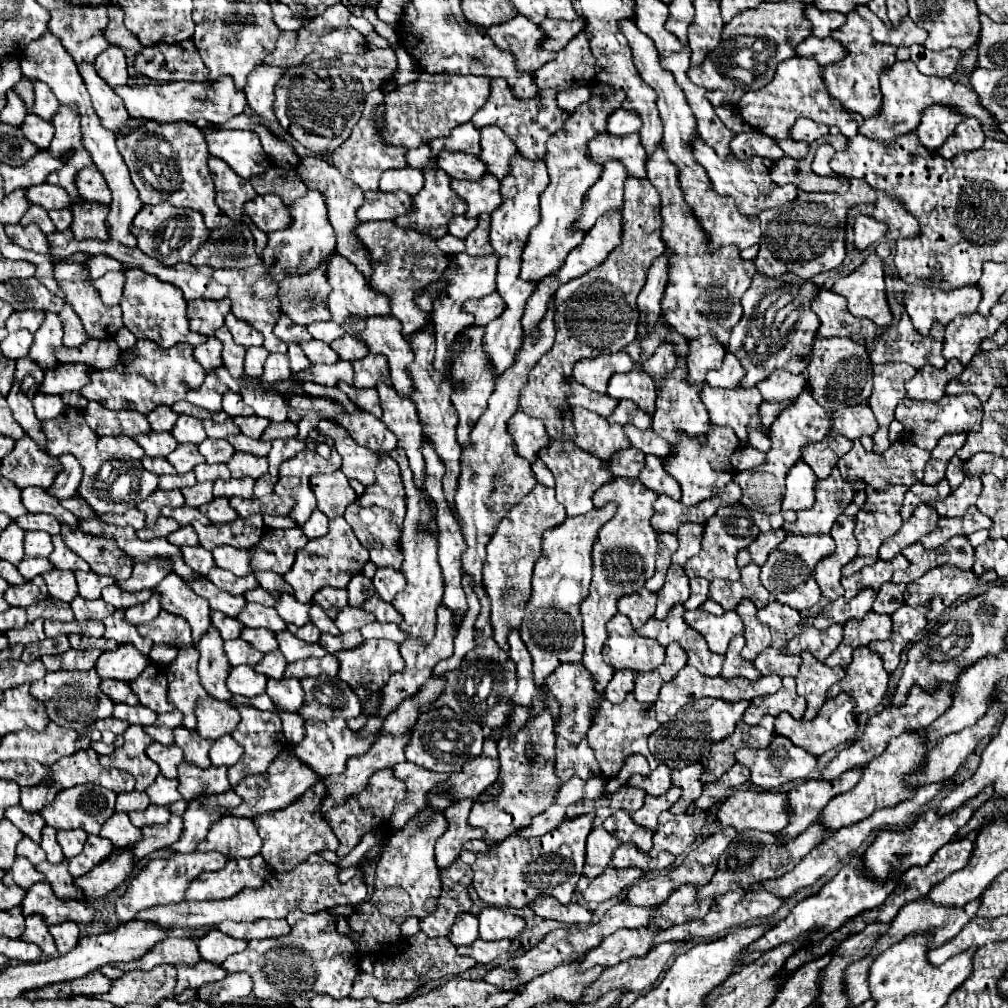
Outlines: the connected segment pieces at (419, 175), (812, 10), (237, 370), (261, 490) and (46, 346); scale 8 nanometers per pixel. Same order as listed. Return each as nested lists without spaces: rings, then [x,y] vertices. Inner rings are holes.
[[[413,167],[385,171],[379,183],[379,191],[405,191],[409,195],[417,195],[421,187],[423,187],[423,171]]]
[[[815,5],[805,7],[805,19],[811,21],[815,37],[829,37],[833,29],[839,29],[845,23],[845,15],[835,11],[819,11]]]
[[[227,327],[217,329],[217,331],[215,331],[215,337],[223,343],[223,365],[225,365],[225,369],[227,369],[233,377],[241,379],[241,375],[245,375],[245,373],[243,373],[245,349],[233,341],[233,337],[229,335],[229,329],[227,329]]]
[[[271,473],[261,475],[261,479],[255,481],[255,497],[263,499],[265,495],[271,495],[271,493],[273,493],[273,483],[275,483],[275,481],[277,481],[277,477],[271,475]]]
[[[45,313],[45,323],[35,333],[35,343],[29,351],[29,357],[43,369],[53,369],[59,365],[55,351],[63,347],[63,329],[57,313]]]

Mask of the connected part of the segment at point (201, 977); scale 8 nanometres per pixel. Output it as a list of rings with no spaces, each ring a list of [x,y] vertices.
[[[199,961],[193,967],[177,967],[177,985],[175,985],[175,995],[185,993],[187,989],[197,991],[201,985],[211,983],[211,981],[219,981],[223,979],[227,973],[223,967],[217,967],[213,963],[205,963]]]

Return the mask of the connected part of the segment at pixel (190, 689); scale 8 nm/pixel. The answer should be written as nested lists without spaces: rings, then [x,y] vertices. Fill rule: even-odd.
[[[179,647],[177,659],[165,667],[165,675],[169,679],[169,701],[185,715],[183,725],[189,731],[197,729],[197,717],[193,715],[197,707],[197,699],[205,697],[205,689],[201,687],[197,675],[199,651],[189,647]]]

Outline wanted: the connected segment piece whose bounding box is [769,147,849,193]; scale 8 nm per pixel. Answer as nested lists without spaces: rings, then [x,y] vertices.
[[[811,147],[809,155],[801,161],[791,159],[791,157],[779,159],[777,163],[769,167],[769,177],[779,185],[793,183],[801,191],[835,191],[835,193],[847,191],[849,181],[845,177],[819,177],[817,173],[813,173],[811,169],[813,151],[815,149]]]

